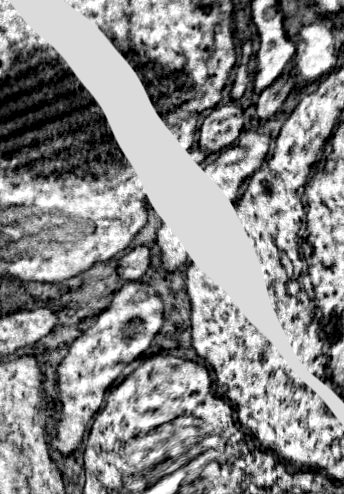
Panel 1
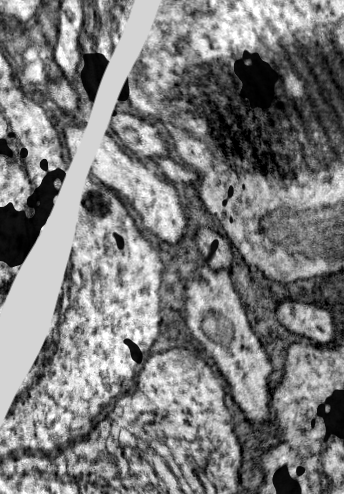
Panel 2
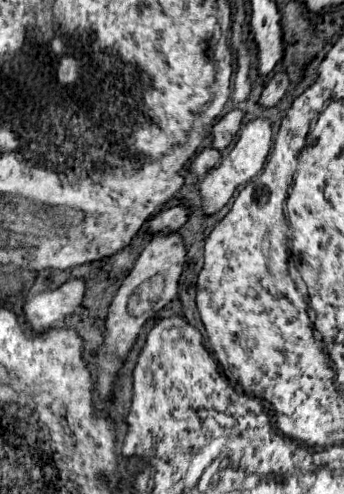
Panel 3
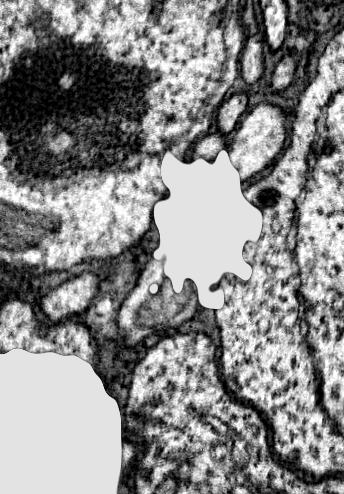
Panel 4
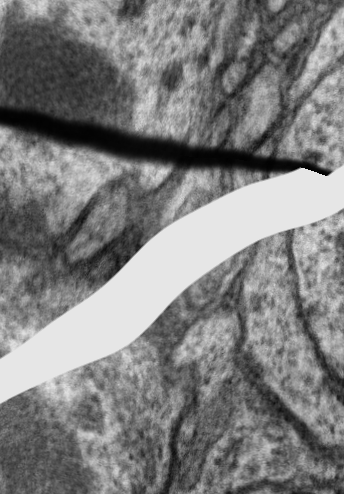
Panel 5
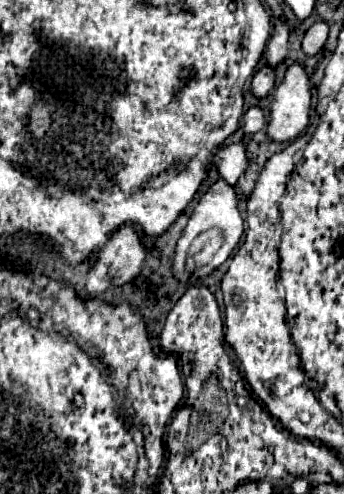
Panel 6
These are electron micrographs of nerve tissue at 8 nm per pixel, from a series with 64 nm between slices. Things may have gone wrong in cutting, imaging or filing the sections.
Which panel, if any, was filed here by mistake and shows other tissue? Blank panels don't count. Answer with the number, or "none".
none

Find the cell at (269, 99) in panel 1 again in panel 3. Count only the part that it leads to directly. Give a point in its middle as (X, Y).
(273, 92)

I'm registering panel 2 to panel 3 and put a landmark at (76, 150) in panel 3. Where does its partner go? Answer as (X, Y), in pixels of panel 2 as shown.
(281, 159)

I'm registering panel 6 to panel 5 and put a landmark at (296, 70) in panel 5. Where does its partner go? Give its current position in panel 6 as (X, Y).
(317, 78)

